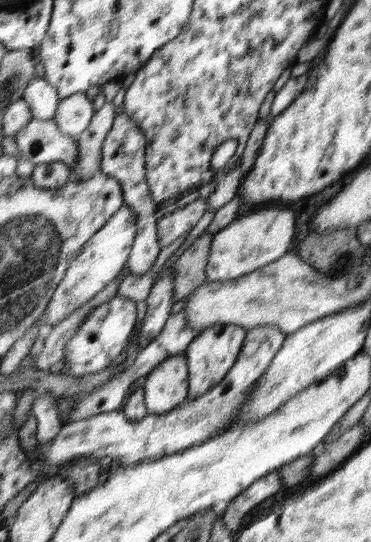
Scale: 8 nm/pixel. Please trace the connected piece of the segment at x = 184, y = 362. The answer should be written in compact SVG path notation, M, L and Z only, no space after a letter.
M184 353L171 356L156 366L146 376L143 390L145 393L145 406L148 414L166 414L166 411L173 410L179 403L188 397L189 391L189 368L188 357Z

